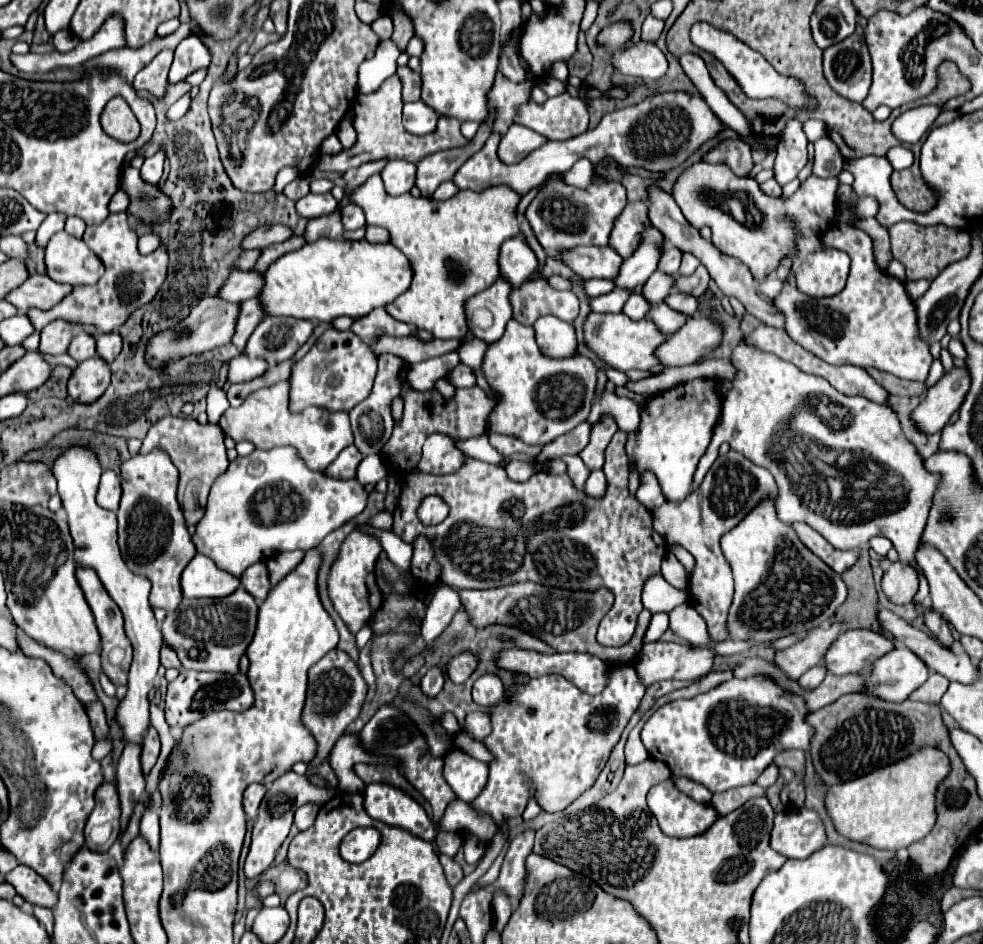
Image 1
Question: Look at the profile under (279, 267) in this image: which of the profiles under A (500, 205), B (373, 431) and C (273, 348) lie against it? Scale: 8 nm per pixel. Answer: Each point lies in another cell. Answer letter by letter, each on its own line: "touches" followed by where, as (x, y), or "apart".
A: touches (410, 269)
B: apart
C: touches (292, 317)

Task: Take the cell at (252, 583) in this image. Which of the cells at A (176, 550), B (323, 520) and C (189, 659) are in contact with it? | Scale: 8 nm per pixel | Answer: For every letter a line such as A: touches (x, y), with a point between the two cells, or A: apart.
A: apart
B: touches (251, 565)
C: touches (249, 593)

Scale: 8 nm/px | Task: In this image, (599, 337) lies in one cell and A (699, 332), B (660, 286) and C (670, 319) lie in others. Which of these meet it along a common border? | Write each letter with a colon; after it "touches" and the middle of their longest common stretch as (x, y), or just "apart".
A: touches (656, 348)
B: apart
C: touches (656, 326)

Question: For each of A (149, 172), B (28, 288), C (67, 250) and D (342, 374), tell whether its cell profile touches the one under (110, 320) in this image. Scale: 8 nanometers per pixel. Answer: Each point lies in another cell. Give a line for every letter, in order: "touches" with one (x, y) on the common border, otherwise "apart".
A: apart
B: touches (51, 307)
C: touches (100, 261)
D: apart

